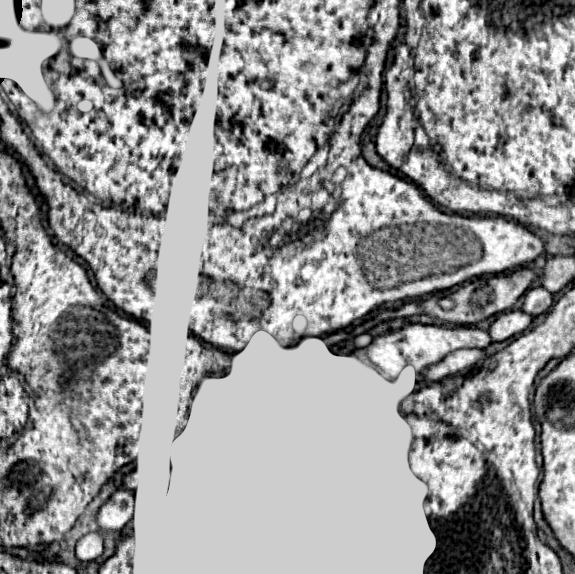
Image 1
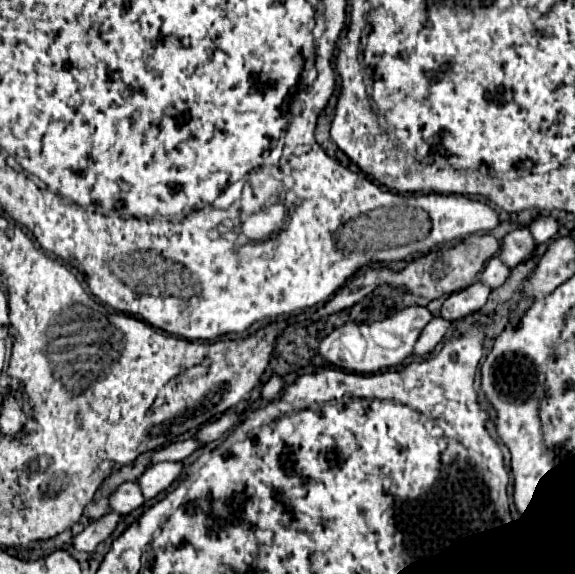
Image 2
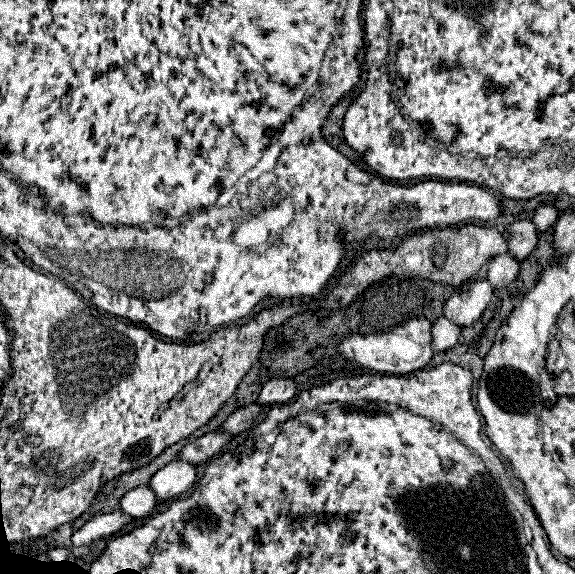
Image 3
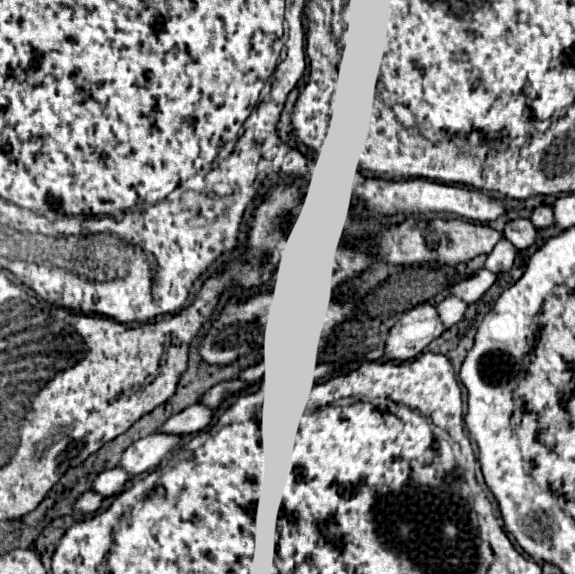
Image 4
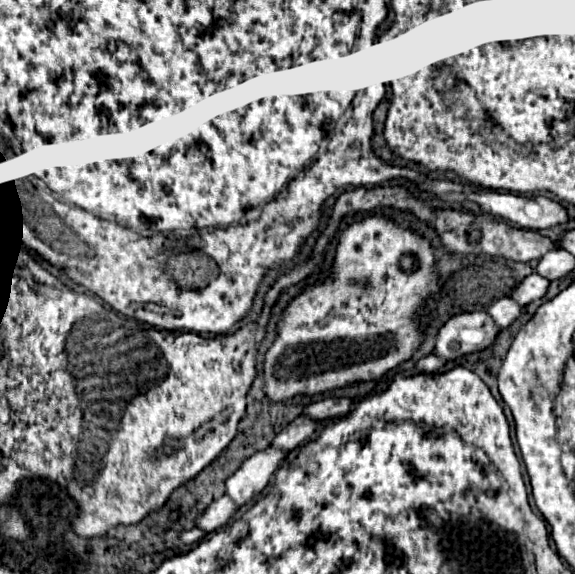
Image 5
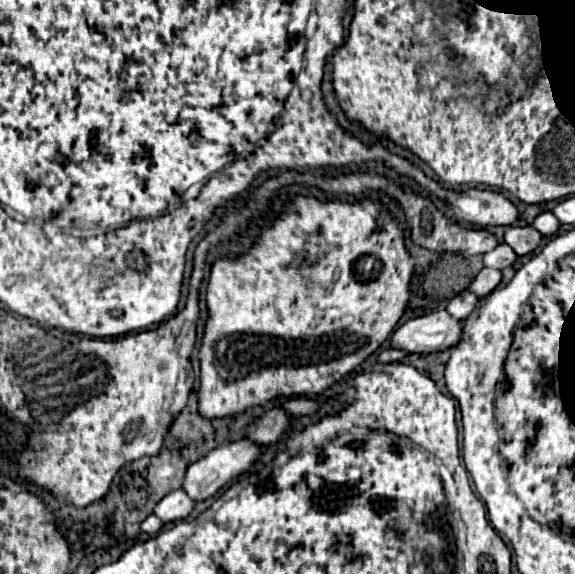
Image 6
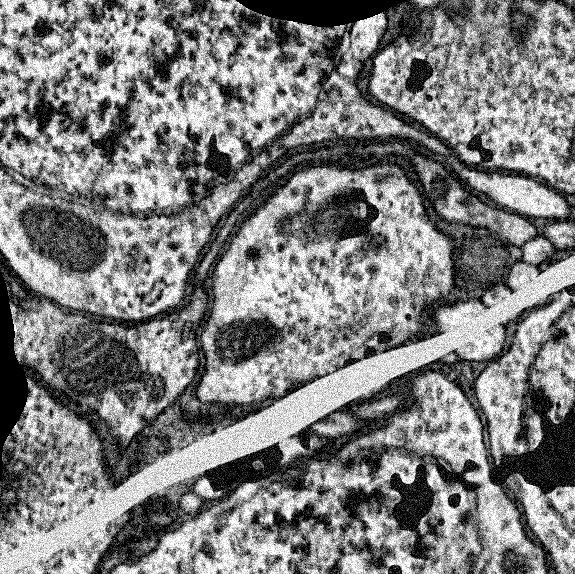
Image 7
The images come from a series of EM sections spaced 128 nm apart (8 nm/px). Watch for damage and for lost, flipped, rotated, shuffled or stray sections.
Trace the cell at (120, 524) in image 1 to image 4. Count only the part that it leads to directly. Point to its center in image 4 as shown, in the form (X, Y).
(109, 482)

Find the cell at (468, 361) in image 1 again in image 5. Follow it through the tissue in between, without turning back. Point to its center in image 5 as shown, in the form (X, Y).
(506, 311)

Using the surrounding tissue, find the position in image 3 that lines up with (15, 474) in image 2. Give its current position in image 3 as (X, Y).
(11, 475)

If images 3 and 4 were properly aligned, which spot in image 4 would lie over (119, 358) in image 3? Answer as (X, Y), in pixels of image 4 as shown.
(62, 345)

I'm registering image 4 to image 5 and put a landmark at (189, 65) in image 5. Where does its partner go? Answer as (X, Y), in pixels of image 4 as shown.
(117, 70)

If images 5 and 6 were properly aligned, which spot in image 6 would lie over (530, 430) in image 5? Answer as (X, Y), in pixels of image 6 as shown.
(472, 414)

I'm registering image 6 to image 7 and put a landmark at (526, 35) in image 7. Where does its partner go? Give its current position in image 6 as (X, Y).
(509, 42)

